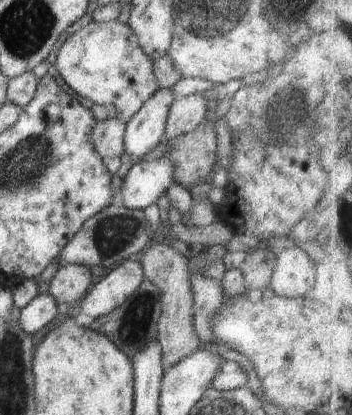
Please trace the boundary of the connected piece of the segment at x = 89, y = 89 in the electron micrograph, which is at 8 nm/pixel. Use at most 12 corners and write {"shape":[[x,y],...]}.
{"shape":[[92,21],[58,50],[72,91],[128,123],[160,88],[131,28]]}

